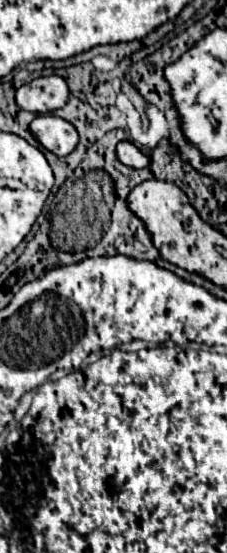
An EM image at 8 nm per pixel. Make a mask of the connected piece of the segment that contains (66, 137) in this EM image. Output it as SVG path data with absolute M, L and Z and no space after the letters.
M37 115L31 123L31 133L47 151L55 153L57 157L69 155L79 143L77 129L69 121L55 115Z

